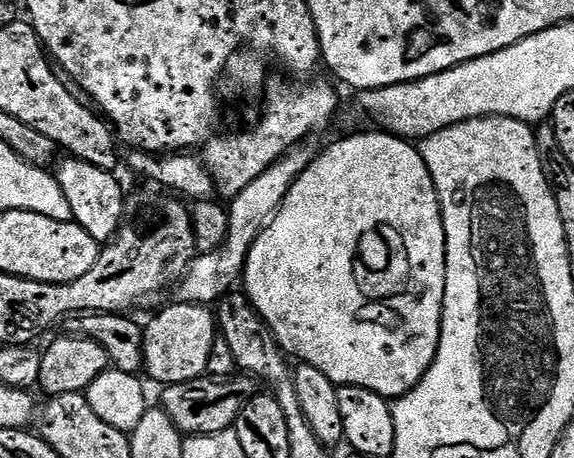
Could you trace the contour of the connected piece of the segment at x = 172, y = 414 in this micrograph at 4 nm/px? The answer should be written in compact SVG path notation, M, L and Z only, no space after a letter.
M204 376L181 384L163 386L161 408L184 436L216 434L222 430L230 430L234 427L235 418L241 412L241 408L257 393L256 379L250 376L238 377L214 382L211 376Z

